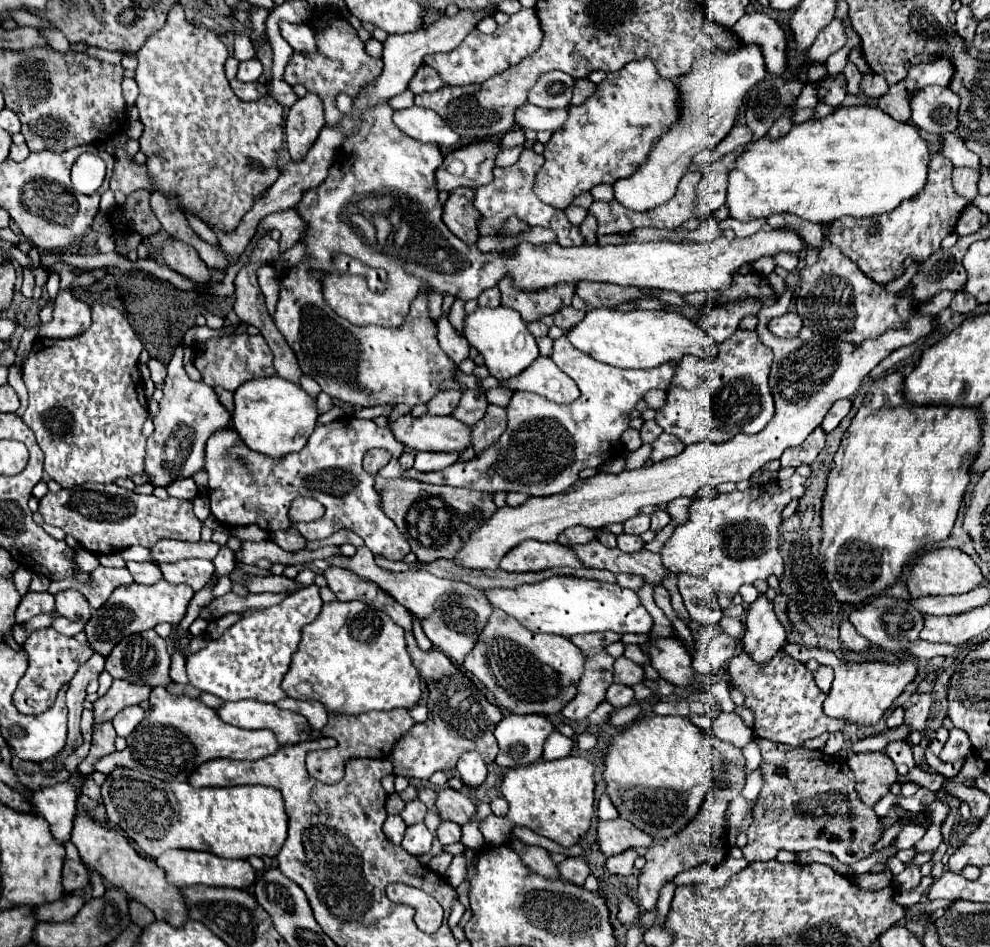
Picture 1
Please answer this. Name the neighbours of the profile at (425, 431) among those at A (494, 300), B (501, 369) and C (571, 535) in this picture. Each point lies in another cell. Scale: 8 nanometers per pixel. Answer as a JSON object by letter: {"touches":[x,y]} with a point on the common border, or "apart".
{"A":"apart","B":"apart","C":"apart"}

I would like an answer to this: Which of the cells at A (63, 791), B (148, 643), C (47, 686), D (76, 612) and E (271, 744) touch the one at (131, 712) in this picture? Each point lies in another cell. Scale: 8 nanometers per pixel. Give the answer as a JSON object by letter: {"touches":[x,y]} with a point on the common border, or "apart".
{"A":"apart","B":"apart","C":"apart","D":"apart","E":{"touches":[137,725]}}

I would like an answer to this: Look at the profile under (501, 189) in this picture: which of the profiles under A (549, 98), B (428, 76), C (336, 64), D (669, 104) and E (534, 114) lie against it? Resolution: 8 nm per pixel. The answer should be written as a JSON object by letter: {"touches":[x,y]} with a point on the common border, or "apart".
{"A":"apart","B":"apart","C":"apart","D":{"touches":[536,192]},"E":"apart"}

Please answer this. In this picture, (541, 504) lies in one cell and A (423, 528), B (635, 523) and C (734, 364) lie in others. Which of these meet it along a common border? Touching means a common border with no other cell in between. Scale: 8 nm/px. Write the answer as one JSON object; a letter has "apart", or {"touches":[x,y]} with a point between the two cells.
{"A":{"touches":[473,532]},"B":{"touches":[631,516]},"C":{"touches":[771,394]}}

